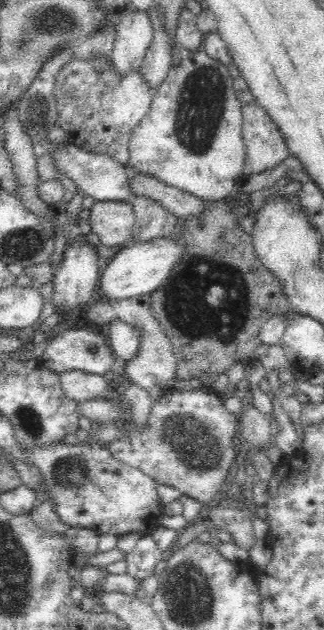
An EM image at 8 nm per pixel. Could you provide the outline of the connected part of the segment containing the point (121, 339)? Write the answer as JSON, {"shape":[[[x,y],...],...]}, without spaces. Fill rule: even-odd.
{"shape":[[[119,320],[112,321],[105,326],[102,333],[115,357],[121,357],[121,359],[131,359],[141,346],[139,332]]]}

